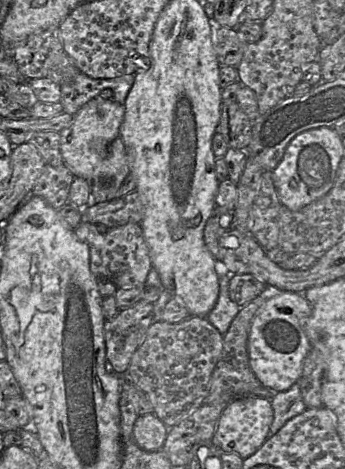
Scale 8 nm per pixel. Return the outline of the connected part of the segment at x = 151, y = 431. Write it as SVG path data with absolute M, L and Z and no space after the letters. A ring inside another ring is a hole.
M154 413L139 415L133 426L133 438L141 449L158 451L164 445L168 429Z

